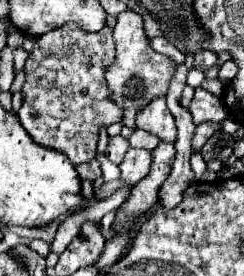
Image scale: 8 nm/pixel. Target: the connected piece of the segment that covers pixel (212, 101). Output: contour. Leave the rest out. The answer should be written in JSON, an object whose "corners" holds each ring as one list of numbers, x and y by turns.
{"corners":[[198,86,194,100,190,104,190,112,194,118,194,124,202,122,222,122,228,118,228,108,224,106,224,100,220,96,214,96,206,88]]}

